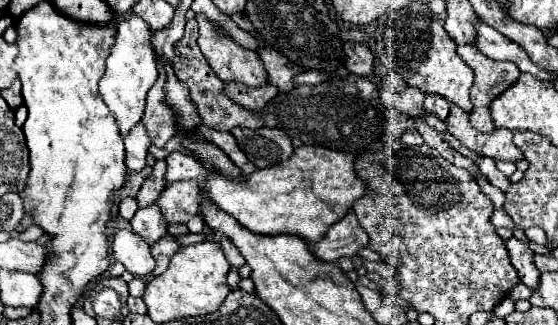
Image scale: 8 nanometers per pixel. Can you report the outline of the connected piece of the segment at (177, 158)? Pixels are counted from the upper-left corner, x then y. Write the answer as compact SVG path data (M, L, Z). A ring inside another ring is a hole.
M172 152L168 158L166 158L166 182L172 184L172 182L180 182L180 180L206 180L208 176L208 170L194 158L194 156L188 156L188 154L182 154L182 152Z

